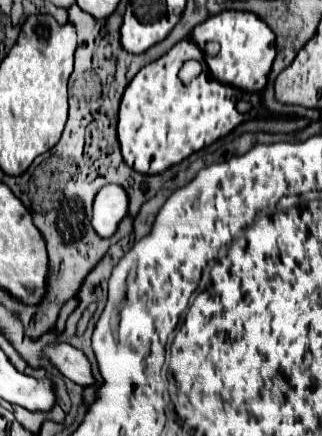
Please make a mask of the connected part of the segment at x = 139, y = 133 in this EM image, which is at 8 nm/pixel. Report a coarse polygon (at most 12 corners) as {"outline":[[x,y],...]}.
{"outline":[[182,39],[122,95],[124,163],[162,173],[246,119]]}

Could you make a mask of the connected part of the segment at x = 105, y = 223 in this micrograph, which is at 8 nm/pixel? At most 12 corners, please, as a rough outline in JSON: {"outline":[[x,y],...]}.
{"outline":[[106,185],[92,205],[92,227],[110,237],[128,209],[120,185]]}

